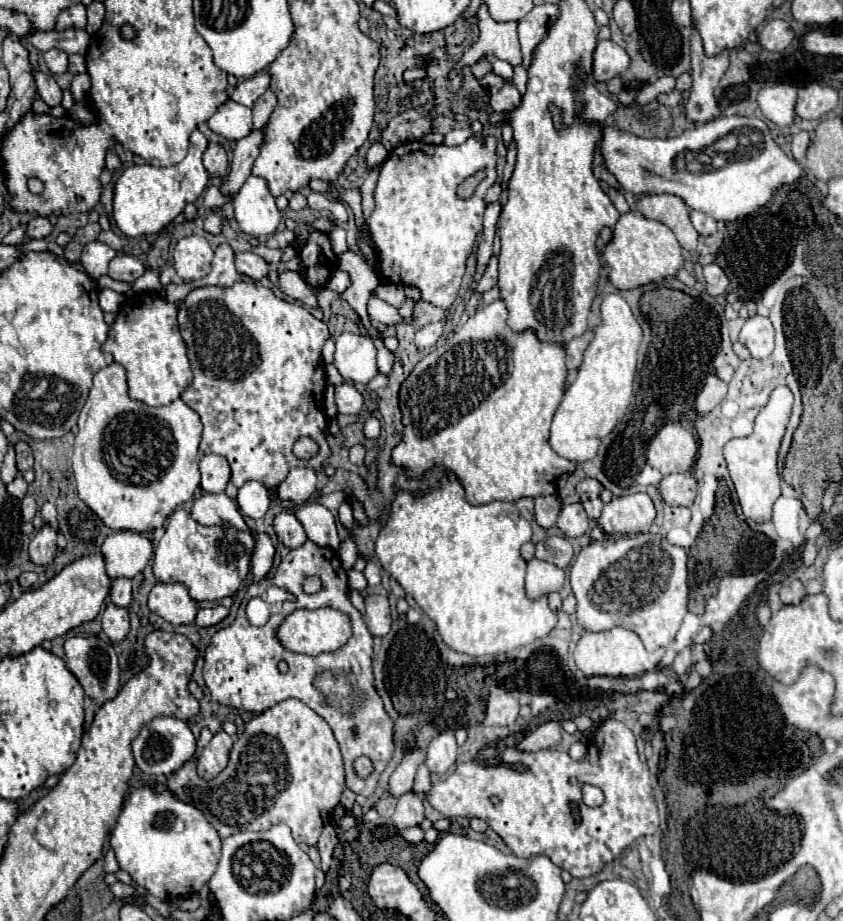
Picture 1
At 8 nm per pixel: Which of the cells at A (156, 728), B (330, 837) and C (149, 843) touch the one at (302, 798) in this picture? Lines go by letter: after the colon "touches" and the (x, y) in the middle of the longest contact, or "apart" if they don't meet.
A: touches (180, 766)
B: touches (321, 830)
C: touches (194, 807)

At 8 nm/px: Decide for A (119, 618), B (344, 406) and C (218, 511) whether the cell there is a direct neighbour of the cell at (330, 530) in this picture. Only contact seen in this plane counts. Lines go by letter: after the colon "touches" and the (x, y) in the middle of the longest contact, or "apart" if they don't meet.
A: apart
B: apart
C: apart

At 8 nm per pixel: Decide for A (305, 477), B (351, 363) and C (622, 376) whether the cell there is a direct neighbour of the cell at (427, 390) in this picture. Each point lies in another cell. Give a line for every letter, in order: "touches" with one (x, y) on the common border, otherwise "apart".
A: apart
B: apart
C: touches (549, 436)

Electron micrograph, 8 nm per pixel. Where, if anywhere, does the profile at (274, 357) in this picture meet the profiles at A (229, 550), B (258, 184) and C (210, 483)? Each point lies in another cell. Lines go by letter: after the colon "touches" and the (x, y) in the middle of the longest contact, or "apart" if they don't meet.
A: apart
B: apart
C: touches (224, 457)

